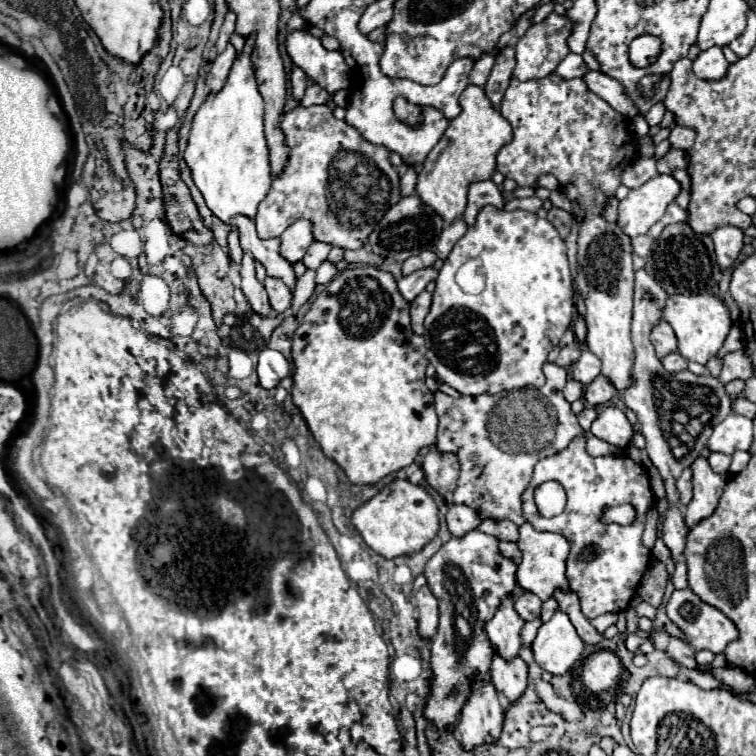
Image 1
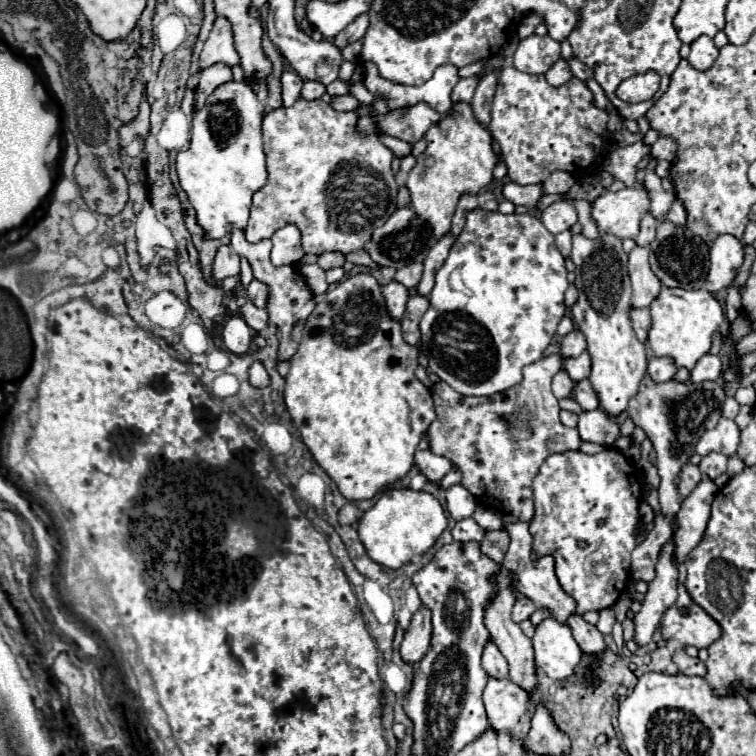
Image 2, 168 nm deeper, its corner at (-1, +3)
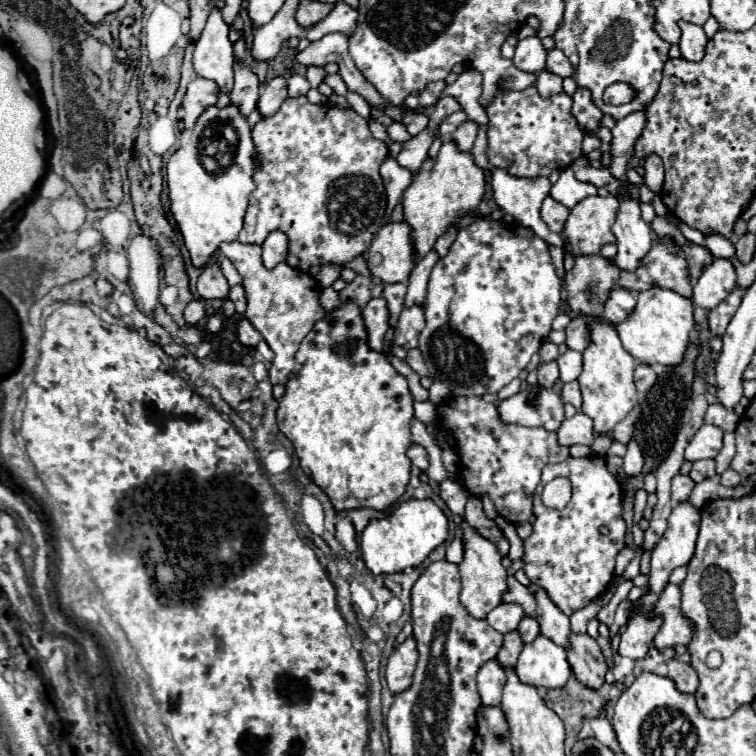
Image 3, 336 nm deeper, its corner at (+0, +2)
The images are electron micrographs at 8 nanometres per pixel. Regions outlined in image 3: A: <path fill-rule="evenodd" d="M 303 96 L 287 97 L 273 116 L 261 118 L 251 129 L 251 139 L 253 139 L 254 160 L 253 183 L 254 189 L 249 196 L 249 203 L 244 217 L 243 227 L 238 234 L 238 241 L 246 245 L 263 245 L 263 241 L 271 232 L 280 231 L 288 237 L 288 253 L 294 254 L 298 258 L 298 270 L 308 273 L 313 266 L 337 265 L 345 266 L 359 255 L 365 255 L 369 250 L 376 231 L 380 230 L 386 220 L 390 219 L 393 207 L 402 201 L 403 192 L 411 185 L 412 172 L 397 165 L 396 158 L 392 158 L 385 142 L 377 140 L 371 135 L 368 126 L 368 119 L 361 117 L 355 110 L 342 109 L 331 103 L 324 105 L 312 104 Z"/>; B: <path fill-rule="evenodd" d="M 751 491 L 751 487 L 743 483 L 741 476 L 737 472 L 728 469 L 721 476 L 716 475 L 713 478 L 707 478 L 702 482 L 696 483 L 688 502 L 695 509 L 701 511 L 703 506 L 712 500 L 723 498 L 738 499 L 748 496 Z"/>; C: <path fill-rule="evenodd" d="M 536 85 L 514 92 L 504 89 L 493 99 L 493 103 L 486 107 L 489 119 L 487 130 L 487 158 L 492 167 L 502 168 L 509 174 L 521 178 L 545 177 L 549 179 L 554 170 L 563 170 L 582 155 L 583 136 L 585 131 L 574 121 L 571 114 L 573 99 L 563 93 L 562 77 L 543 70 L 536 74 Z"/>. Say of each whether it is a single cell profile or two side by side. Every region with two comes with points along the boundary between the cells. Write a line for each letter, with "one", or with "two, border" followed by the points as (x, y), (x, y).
A: two, border (390, 155), (379, 166), (379, 175), (382, 179), (386, 196), (385, 220)
B: two, border (720, 476), (719, 481), (725, 486), (734, 486), (742, 483)
C: two, border (536, 85), (536, 91), (545, 98), (561, 91)

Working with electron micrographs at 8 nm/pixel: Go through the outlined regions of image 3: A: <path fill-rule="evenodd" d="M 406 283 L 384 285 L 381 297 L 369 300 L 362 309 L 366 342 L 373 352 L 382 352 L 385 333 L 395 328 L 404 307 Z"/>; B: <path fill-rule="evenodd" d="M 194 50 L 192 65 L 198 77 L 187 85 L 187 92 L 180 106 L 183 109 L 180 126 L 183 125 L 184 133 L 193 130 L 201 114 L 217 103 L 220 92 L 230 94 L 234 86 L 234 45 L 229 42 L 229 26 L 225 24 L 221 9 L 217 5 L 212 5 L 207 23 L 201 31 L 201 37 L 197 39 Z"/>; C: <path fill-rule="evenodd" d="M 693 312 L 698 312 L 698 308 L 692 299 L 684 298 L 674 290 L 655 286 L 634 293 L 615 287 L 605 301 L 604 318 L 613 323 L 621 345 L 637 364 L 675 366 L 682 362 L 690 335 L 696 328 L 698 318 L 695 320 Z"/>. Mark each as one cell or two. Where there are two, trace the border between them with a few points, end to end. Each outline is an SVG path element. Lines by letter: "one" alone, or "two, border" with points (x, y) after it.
A: two, border (381, 297), (385, 302), (385, 308), (388, 312), (387, 322), (390, 326)
B: two, border (198, 77), (202, 76), (212, 80), (220, 91)
C: two, border (636, 293), (636, 303), (633, 309), (624, 319), (613, 324)

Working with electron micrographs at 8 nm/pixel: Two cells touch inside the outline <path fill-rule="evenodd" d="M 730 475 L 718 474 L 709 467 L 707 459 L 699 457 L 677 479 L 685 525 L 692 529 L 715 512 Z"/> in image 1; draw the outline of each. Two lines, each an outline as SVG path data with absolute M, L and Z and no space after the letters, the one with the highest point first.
M699 457L691 466L693 498L683 510L685 525L692 529L715 512L730 475L718 474L709 467L707 459Z
M691 467L686 468L676 482L676 488L680 494L680 504L683 510L686 509L687 504L693 498L692 476Z

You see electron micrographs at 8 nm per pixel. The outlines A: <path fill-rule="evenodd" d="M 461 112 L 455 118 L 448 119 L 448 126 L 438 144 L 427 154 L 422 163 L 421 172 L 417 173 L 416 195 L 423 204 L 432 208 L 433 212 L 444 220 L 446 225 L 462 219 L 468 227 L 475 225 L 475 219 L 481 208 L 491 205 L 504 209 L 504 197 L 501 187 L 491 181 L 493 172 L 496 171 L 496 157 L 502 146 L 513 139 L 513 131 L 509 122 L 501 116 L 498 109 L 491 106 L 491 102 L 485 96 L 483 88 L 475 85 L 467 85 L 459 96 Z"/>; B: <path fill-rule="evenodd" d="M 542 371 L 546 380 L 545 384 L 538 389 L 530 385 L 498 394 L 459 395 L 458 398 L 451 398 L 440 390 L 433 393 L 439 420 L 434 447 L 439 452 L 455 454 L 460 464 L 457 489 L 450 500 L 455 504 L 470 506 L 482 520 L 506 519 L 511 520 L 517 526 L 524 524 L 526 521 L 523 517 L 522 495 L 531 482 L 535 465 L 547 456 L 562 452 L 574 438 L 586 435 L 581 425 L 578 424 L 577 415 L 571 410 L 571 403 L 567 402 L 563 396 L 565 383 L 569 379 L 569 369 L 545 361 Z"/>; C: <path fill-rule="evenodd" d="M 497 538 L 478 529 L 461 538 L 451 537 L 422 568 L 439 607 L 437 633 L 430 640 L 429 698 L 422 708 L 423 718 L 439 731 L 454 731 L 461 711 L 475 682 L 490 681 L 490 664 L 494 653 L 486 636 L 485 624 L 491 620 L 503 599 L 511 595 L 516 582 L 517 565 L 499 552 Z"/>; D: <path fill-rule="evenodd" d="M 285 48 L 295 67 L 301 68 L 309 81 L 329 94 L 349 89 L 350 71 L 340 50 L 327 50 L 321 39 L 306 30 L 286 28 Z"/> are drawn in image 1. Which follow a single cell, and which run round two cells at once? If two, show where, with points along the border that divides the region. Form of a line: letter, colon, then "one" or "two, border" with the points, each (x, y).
A: two, border (490, 179), (474, 181), (468, 187), (462, 218)
B: one
C: one
D: one

